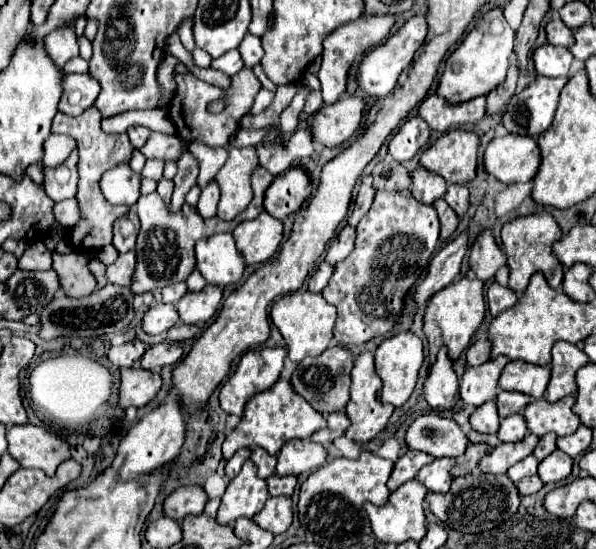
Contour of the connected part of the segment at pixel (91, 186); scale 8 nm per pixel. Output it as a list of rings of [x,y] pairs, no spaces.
[[[91,106],[87,108],[81,116],[65,116],[61,112],[57,112],[57,116],[53,118],[53,132],[57,134],[69,134],[77,140],[77,152],[79,152],[79,162],[77,162],[77,172],[79,172],[79,190],[77,190],[77,200],[81,204],[81,222],[77,222],[71,232],[69,232],[69,242],[83,250],[89,252],[91,248],[103,248],[107,244],[111,244],[113,238],[113,222],[123,216],[125,212],[129,212],[129,206],[113,206],[107,202],[107,198],[103,196],[101,188],[99,188],[99,180],[103,176],[103,172],[125,164],[131,160],[135,148],[131,146],[127,134],[107,134],[101,128],[101,112]]]

